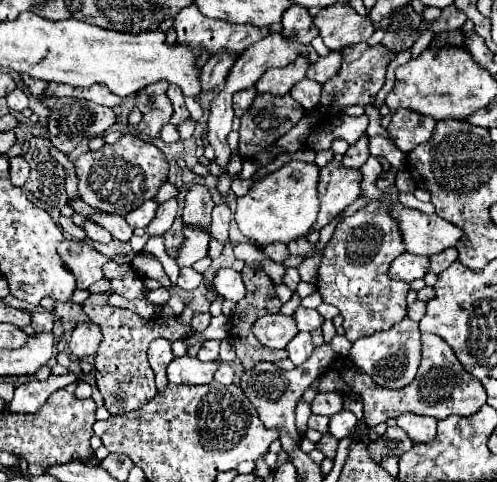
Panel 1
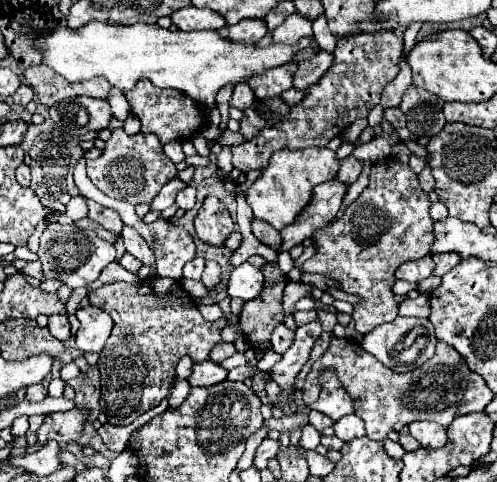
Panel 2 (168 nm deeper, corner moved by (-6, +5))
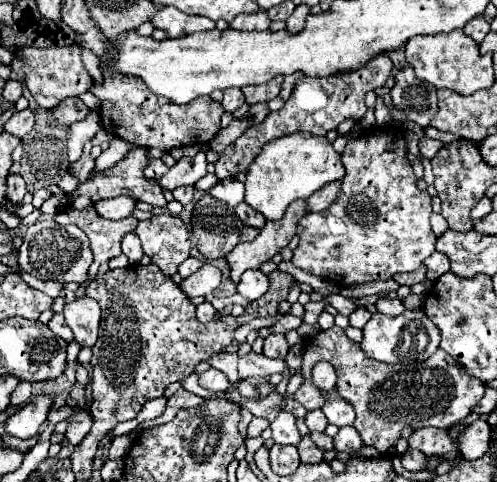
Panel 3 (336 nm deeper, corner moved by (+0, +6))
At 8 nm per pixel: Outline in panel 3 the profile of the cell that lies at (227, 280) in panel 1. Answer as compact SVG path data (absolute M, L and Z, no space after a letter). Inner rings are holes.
M247 270L237 284L237 292L249 300L261 298L269 288L269 280L261 270Z

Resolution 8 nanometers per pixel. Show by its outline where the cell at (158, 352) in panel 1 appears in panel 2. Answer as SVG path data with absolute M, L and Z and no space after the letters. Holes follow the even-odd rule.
M175 377L171 383L171 389L169 389L169 405L171 407L181 405L181 401L185 401L185 397L189 395L189 389L191 389L191 385L185 379Z

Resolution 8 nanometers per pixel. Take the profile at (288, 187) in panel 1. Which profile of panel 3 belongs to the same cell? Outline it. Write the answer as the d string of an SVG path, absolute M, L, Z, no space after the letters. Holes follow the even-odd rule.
M295 132L279 140L271 140L247 168L245 180L245 202L261 212L267 220L281 220L287 206L295 200L309 198L329 182L341 180L345 168L341 164L341 154L335 152L325 136L313 136L309 132Z

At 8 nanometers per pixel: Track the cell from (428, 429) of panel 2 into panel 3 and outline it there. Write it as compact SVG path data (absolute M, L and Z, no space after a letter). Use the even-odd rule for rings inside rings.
M441 428L415 430L413 436L409 438L409 446L423 452L425 456L441 456L447 462L459 456L457 446L449 436L449 430L441 430Z

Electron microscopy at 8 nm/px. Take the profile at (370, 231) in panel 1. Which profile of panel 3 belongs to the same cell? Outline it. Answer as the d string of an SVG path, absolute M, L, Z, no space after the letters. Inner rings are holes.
M389 124L385 128L375 126L363 130L357 138L351 138L341 154L347 170L337 200L323 212L305 214L297 224L299 246L293 252L293 264L319 278L343 284L365 284L373 280L389 280L399 272L413 272L421 262L435 252L435 240L429 226L431 196L417 188L417 176L407 160L407 140L399 126Z

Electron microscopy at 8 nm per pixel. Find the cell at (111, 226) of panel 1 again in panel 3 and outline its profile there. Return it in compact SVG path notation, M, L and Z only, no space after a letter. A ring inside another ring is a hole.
M129 232L125 238L123 238L123 254L131 260L131 264L139 262L141 256L143 256L143 250L141 250L141 242L137 238L135 232Z

